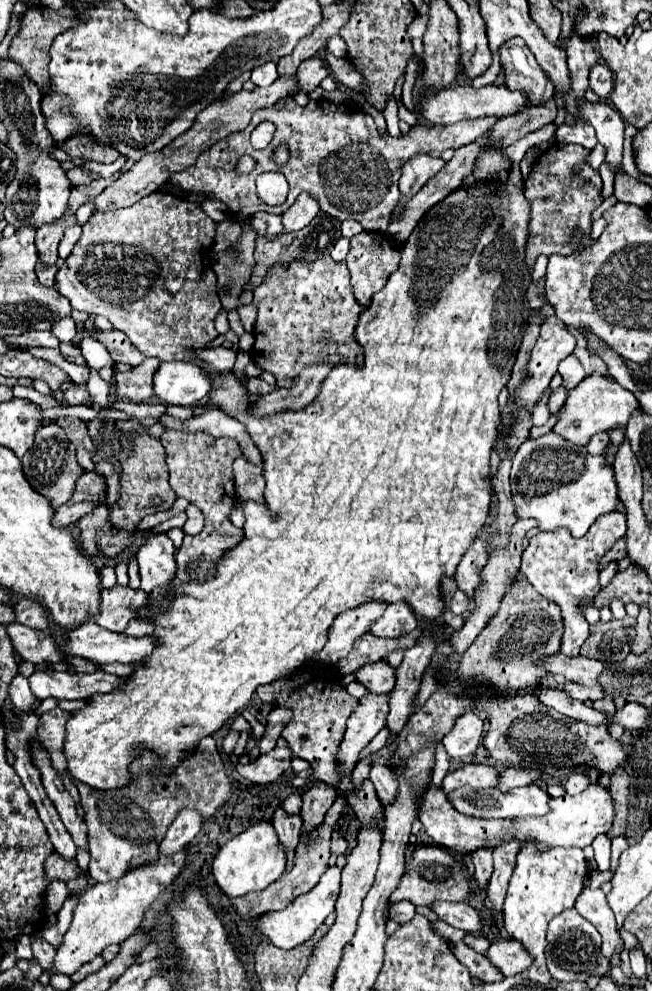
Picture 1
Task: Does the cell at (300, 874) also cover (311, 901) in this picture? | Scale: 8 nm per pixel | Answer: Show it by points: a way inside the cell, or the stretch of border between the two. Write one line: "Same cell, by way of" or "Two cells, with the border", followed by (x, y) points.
Two cells, with the border (257, 919), (257, 917), (263, 916), (268, 912), (283, 910), (298, 896), (312, 890), (324, 875), (324, 872), (328, 871), (329, 867)

